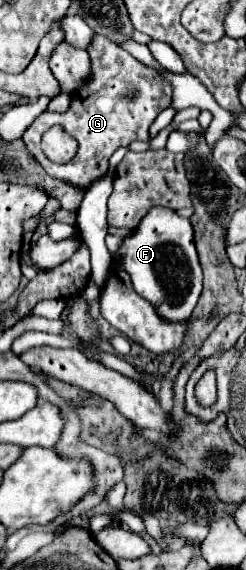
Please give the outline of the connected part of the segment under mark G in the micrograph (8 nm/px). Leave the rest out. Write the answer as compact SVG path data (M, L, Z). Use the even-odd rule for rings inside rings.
M94 35L94 42L92 48L88 48L88 54L92 60L92 80L72 94L68 112L42 112L22 136L28 150L36 156L36 160L50 176L68 180L78 188L84 188L92 180L104 176L104 172L108 170L108 160L118 150L118 146L128 146L134 140L148 140L150 124L164 108L170 106L172 100L168 82L164 82L164 78L160 78L156 70L140 64L134 56L130 56L118 44L108 42L104 36ZM54 124L62 126L78 142L76 156L66 164L50 162L40 148L40 136Z

